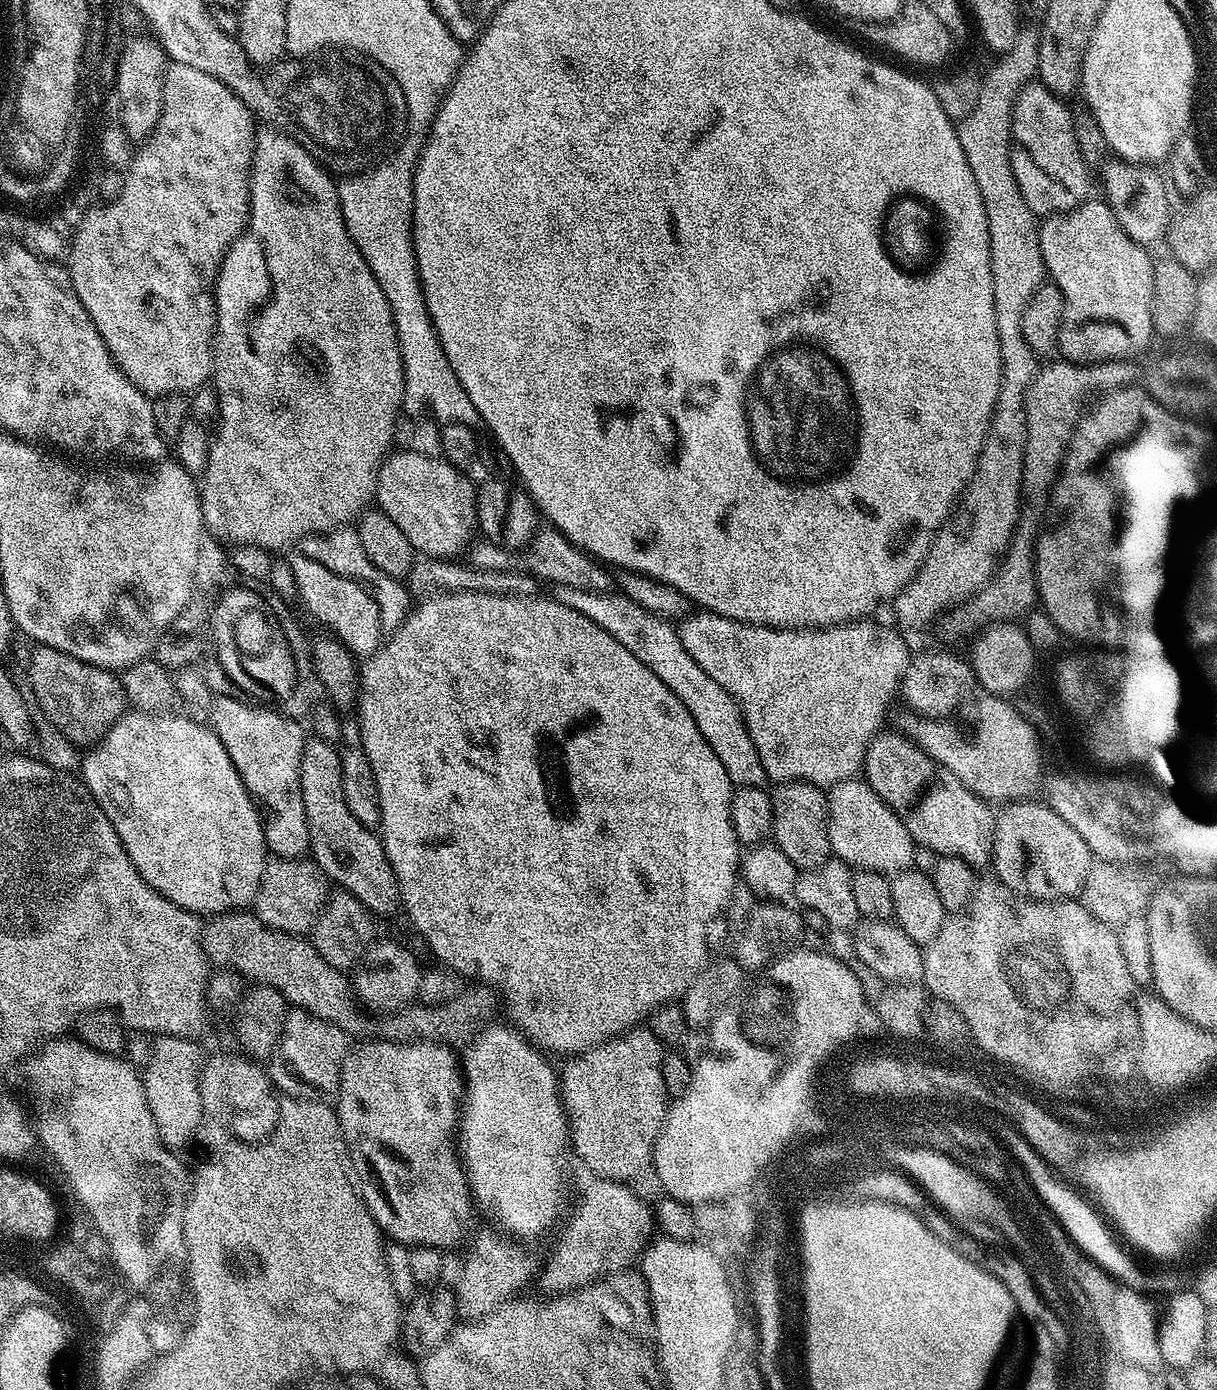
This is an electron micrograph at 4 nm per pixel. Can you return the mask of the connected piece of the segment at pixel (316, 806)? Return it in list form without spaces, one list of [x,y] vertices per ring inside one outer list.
[[[315,738],[309,739],[304,746],[302,754],[302,770],[300,771],[302,782],[302,802],[306,806],[306,822],[310,834],[311,859],[316,861],[317,866],[328,876],[329,881],[337,889],[354,894],[362,906],[366,906],[373,917],[392,916],[401,907],[400,887],[396,881],[394,870],[388,861],[388,855],[384,849],[384,842],[373,829],[367,828],[350,810],[344,801],[342,794],[342,762],[340,752],[333,745],[327,744],[324,740]]]

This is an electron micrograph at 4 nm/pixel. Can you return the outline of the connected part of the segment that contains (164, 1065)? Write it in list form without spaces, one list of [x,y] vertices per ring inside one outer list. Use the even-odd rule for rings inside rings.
[[[161,1036],[152,1045],[152,1057],[143,1069],[144,1093],[154,1114],[158,1134],[168,1148],[181,1150],[189,1143],[202,1127],[205,1119],[202,1098],[200,1097],[200,1069],[202,1055],[195,1039],[187,1036]]]

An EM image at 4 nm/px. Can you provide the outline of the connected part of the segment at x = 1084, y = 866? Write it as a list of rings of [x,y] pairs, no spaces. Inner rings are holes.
[[[1012,802],[998,812],[992,828],[991,867],[996,867],[995,879],[1010,891],[1033,900],[1063,900],[1081,895],[1088,873],[1094,867],[1094,857],[1086,842],[1044,802]]]

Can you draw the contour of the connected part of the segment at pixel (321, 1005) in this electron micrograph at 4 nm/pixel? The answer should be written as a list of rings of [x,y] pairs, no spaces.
[[[233,910],[213,915],[212,920],[203,925],[200,933],[200,944],[204,947],[204,956],[209,965],[216,968],[229,968],[245,981],[256,986],[273,988],[278,990],[288,1001],[293,1009],[309,1012],[334,1026],[338,1026],[349,1037],[364,1036],[360,1038],[375,1038],[378,1040],[389,1040],[395,1044],[448,1044],[452,1040],[467,1041],[469,1037],[480,1031],[481,1027],[493,1019],[492,1016],[498,1012],[498,992],[489,984],[473,983],[465,986],[458,998],[450,998],[450,1002],[442,1002],[442,1006],[426,1006],[419,1002],[413,1002],[403,1008],[397,1008],[394,1012],[383,1014],[369,1014],[356,999],[356,989],[353,981],[348,980],[341,969],[330,966],[318,950],[314,950],[311,939],[300,934],[290,932],[279,932],[270,926],[266,926],[248,910]]]

